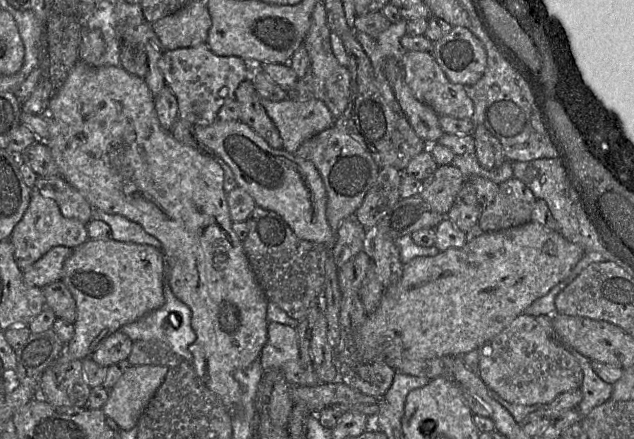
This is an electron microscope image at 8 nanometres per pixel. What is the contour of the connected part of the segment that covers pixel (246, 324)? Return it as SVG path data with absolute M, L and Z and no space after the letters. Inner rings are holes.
M78 60L61 88L50 99L48 111L48 115L51 117L50 133L48 139L41 142L44 142L51 150L60 175L86 198L92 208L100 209L109 214L123 215L142 225L145 231L155 236L162 243L163 253L166 254L170 264L169 283L172 292L178 299L188 305L192 311L192 328L197 336L196 341L189 346L189 350L194 356L192 365L205 385L221 399L232 414L241 398L240 385L234 379L233 373L238 369L247 368L260 356L261 350L267 341L267 305L269 300L252 271L243 248L243 242L232 228L233 221L230 218L227 194L223 189L223 168L213 157L177 141L173 137L171 130L164 129L157 116L155 97L146 82L140 77L127 72L121 66L95 67Z

